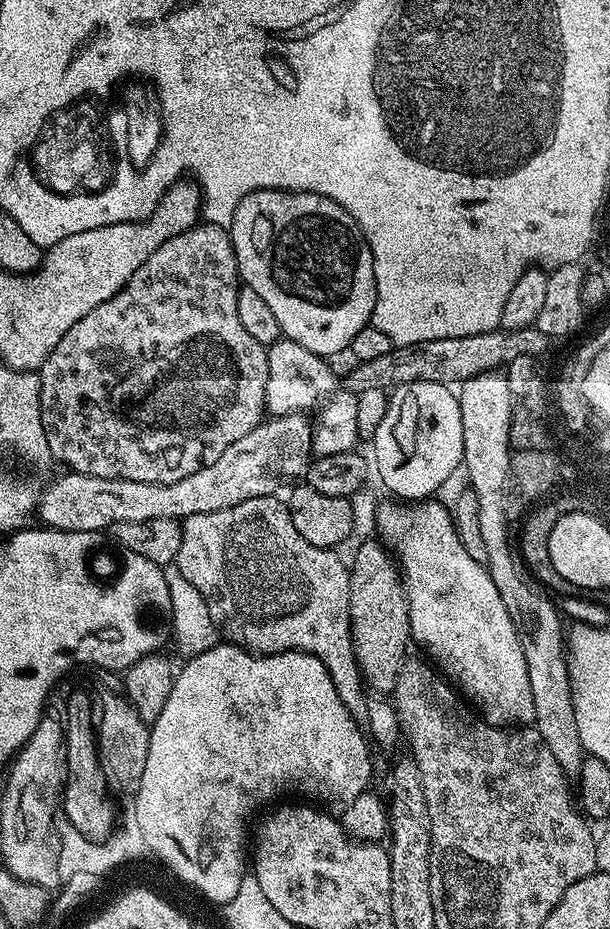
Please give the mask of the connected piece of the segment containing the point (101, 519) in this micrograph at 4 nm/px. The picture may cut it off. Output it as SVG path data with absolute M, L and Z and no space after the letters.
M291 412L285 416L272 416L265 419L257 428L250 430L250 434L238 438L234 446L226 446L226 450L222 450L222 455L215 462L210 462L210 466L202 466L202 470L169 484L98 478L71 470L65 471L63 473L65 476L58 477L45 492L43 489L39 493L39 523L58 532L98 532L111 529L114 524L146 522L154 518L170 518L183 522L188 516L214 514L214 510L226 510L230 506L238 506L238 502L250 502L250 498L276 496L283 484L291 485L297 478L303 477L313 459L314 424L313 421L308 421L308 418L307 415Z

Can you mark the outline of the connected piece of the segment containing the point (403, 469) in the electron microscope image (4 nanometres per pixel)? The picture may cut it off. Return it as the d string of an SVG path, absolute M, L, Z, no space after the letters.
M410 382L391 389L382 426L370 441L376 451L374 472L404 502L427 500L464 463L462 450L462 410L460 397L447 384Z

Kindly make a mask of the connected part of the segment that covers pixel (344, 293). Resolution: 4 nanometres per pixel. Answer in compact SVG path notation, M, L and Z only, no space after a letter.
M279 188L248 192L234 210L230 235L241 281L270 305L287 339L314 354L332 358L351 345L358 330L371 325L376 301L374 258L358 222L338 202L317 192L282 192Z

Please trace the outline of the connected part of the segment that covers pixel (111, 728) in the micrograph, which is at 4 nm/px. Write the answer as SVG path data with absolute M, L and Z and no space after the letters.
M105 691L102 696L101 712L98 712L98 747L104 777L108 779L109 789L113 793L135 794L142 782L142 773L146 770L146 754L150 754L149 725L138 718L138 710L134 710L127 695Z

